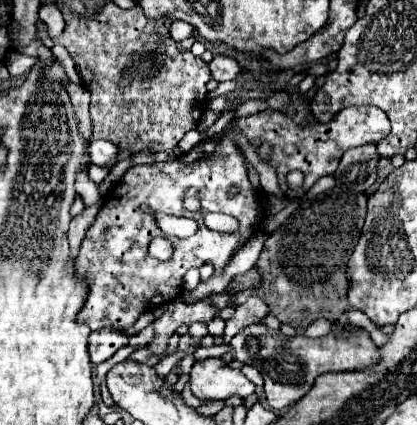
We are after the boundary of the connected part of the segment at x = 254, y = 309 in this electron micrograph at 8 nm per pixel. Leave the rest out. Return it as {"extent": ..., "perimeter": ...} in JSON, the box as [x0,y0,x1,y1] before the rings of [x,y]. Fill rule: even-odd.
{"extent":[224,297,270,339],"perimeter":[[[250,297],[244,305],[236,307],[234,317],[226,321],[224,337],[226,337],[226,339],[232,339],[232,337],[234,337],[240,329],[244,329],[246,325],[260,323],[268,313],[270,313],[270,307],[268,307],[260,297]]]}

